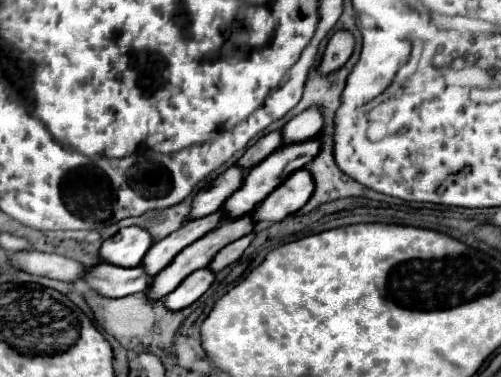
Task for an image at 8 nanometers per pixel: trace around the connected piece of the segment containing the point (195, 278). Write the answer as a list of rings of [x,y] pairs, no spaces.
[[[202,268],[202,270],[196,270],[192,272],[190,276],[186,276],[180,286],[170,292],[166,296],[166,306],[170,310],[182,310],[186,306],[190,306],[192,302],[196,302],[214,282],[214,272],[210,268]]]

